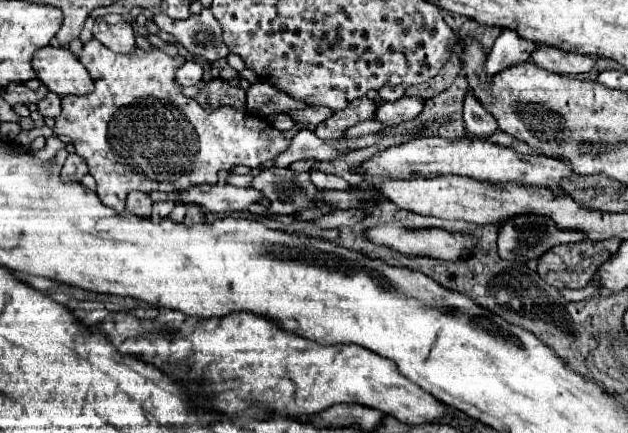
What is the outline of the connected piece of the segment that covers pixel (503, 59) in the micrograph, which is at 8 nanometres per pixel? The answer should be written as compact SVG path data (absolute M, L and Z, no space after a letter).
M504 30L496 38L492 50L486 56L486 62L484 62L486 78L490 80L496 72L502 72L504 68L510 68L510 66L526 62L530 58L530 54L534 52L534 48L536 48L534 42L520 38L512 30Z

